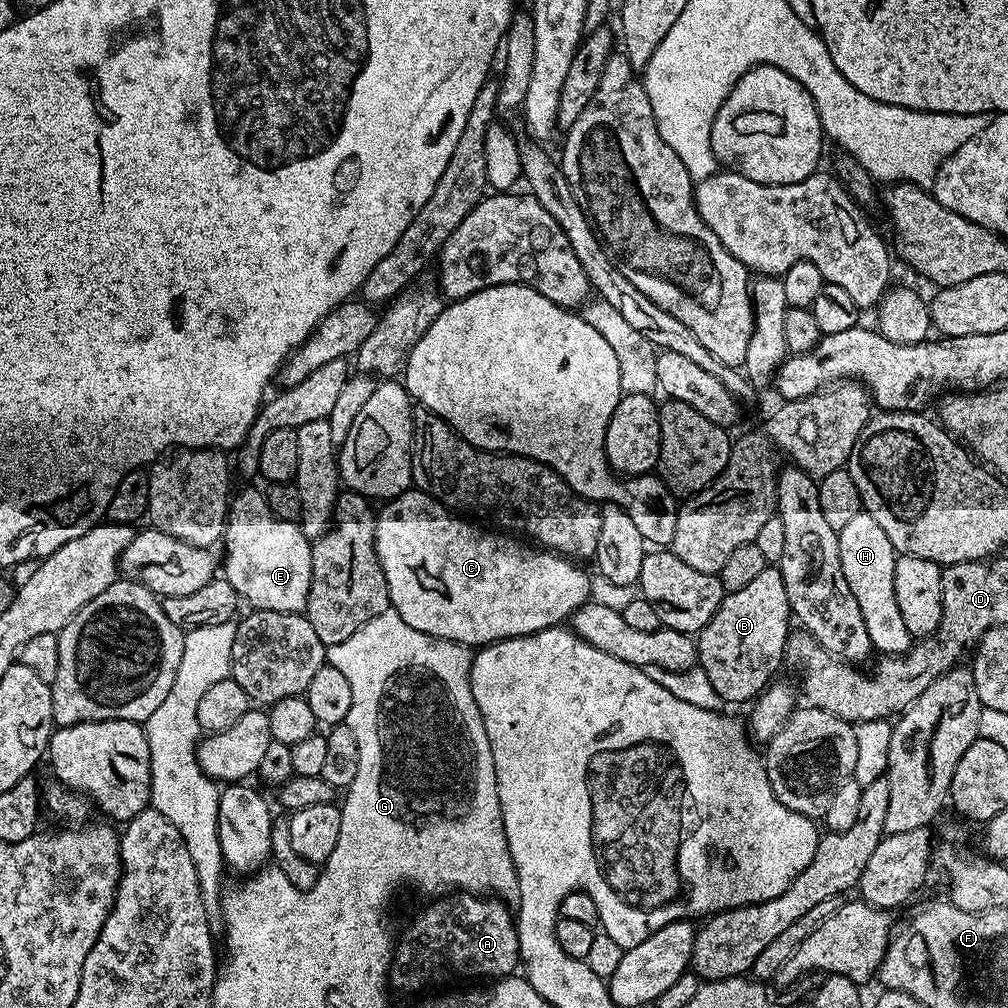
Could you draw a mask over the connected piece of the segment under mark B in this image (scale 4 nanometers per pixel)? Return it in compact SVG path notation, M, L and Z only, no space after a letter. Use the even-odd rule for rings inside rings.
M766 566L762 570L762 574L758 574L758 578L753 578L747 586L742 586L742 590L725 595L714 618L710 618L710 622L698 633L696 640L698 667L705 672L712 687L725 702L748 699L751 701L769 687L770 681L773 679L771 676L779 670L780 664L782 668L785 663L784 647L790 631L788 622L790 623L790 611L786 589L783 586L782 574L776 566Z

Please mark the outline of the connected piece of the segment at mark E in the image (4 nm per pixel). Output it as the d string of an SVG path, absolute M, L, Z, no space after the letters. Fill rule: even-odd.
M248 488L245 492L240 492L231 497L228 505L228 523L224 525L224 538L222 541L222 549L224 548L224 556L222 552L222 576L223 579L230 582L230 586L234 586L234 590L241 598L241 601L252 603L253 609L261 608L262 610L278 610L279 612L299 612L303 613L308 606L308 595L310 594L310 574L312 573L312 544L302 534L299 523L295 520L284 521L280 517L276 517L267 505L265 493L259 488Z

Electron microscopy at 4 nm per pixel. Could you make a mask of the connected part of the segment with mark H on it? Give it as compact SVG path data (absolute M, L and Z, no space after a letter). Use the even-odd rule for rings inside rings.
M863 510L854 514L846 526L842 526L837 540L842 572L862 610L862 619L866 622L873 649L884 656L903 656L912 647L914 637L906 630L906 622L902 622L902 614L898 611L898 598L894 598L896 548L890 538L886 538L882 526L878 526L878 522L874 522L874 518Z

